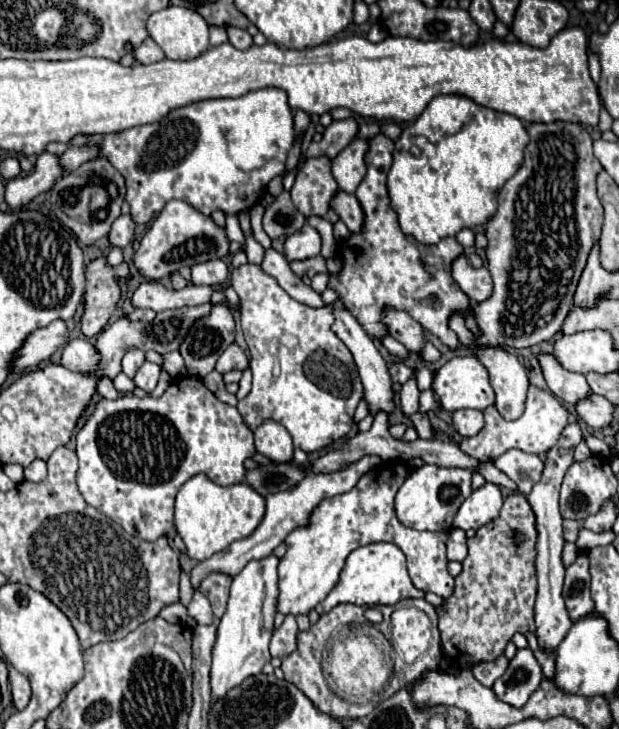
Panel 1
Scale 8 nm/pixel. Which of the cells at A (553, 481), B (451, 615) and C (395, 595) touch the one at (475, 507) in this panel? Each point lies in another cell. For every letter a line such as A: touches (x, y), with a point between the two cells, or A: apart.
A: apart
B: touches (493, 518)
C: apart

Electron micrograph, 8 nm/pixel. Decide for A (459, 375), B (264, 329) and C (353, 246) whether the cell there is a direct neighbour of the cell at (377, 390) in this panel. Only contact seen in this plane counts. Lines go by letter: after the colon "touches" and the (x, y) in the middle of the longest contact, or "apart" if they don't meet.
A: apart
B: touches (348, 350)
C: touches (356, 319)

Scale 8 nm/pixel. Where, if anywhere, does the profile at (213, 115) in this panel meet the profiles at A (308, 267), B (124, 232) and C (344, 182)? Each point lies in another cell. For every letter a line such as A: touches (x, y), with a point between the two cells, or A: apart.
A: apart
B: touches (133, 218)
C: apart

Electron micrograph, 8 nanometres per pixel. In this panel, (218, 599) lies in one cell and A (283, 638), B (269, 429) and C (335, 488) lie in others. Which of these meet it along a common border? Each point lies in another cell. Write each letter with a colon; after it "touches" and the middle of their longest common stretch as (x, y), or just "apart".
A: apart
B: apart
C: touches (210, 572)

